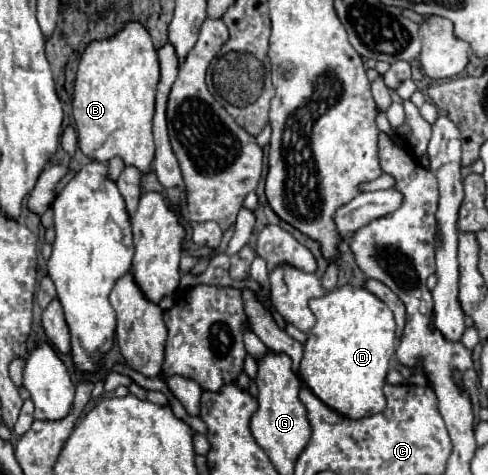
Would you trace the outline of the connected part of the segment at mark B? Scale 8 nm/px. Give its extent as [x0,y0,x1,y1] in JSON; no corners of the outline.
[73,22,157,174]

